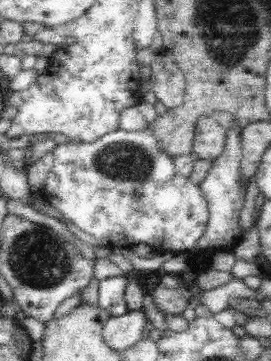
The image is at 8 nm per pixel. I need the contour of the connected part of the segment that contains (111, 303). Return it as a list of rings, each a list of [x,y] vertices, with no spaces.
[[[107,277],[101,279],[98,285],[98,304],[109,316],[125,315],[130,309],[125,301],[126,285],[128,277]]]

